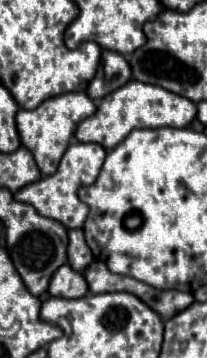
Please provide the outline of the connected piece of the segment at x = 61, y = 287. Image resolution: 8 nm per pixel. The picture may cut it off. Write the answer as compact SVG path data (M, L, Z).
M63 264L51 278L49 294L61 298L81 298L87 294L87 282L81 272L71 270L69 264Z

